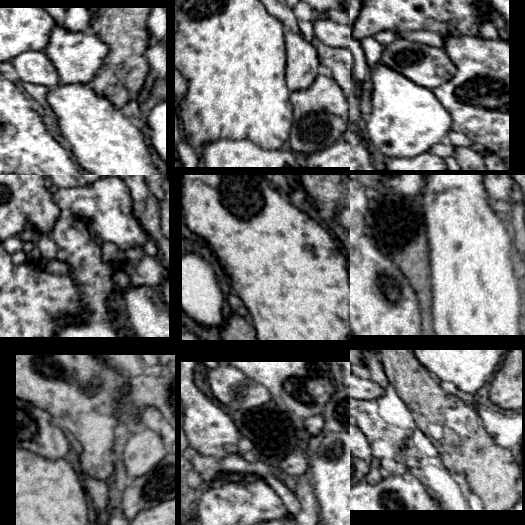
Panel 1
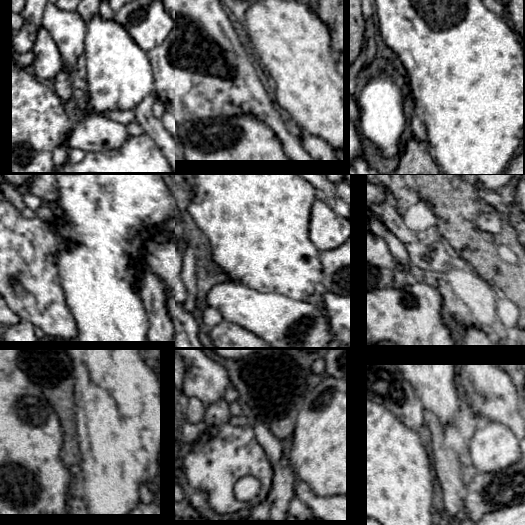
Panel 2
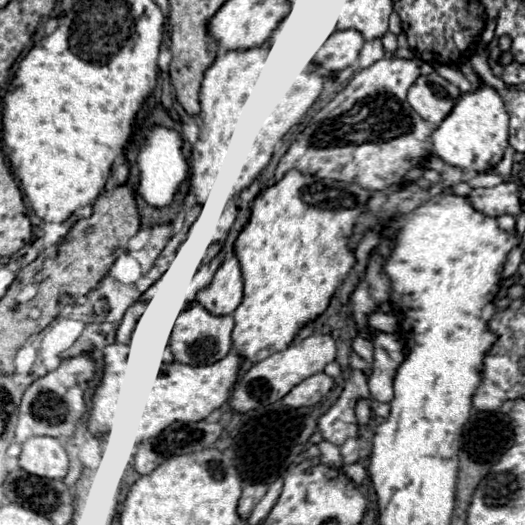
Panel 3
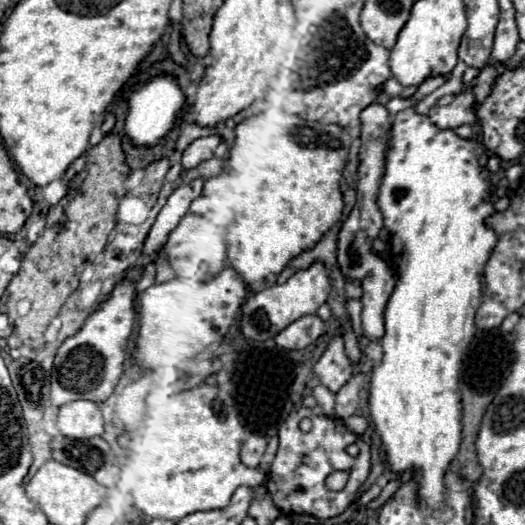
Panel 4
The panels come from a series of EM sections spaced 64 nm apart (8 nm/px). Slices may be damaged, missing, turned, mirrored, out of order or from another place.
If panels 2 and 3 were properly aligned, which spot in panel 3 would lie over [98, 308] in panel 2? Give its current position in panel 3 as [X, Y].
[446, 380]

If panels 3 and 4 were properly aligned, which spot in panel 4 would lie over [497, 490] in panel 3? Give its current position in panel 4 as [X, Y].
[503, 416]

